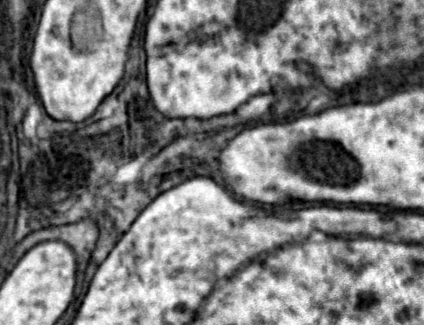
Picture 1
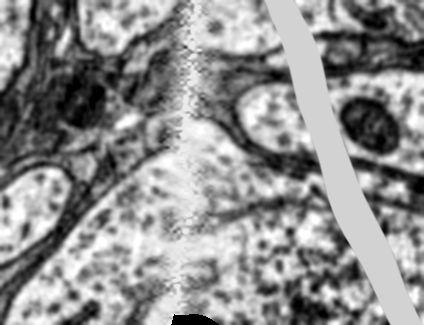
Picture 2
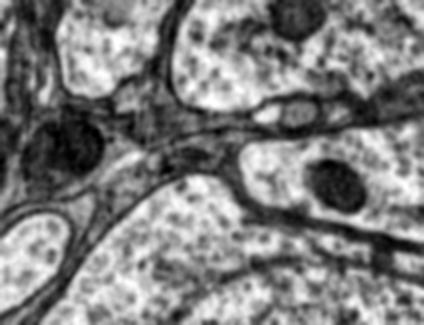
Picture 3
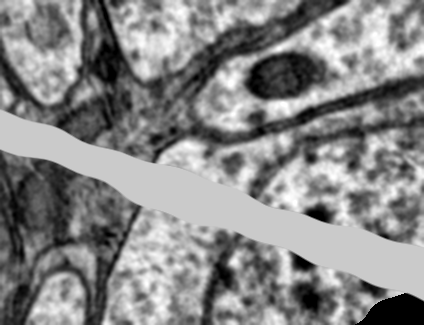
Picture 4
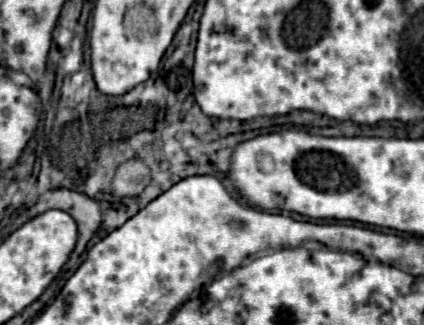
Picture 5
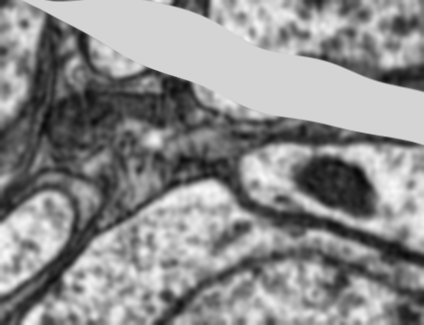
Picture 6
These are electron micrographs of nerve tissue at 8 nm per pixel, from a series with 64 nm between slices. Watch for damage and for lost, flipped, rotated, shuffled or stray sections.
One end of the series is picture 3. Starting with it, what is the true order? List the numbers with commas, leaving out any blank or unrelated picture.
3, 2, 1, 6, 4, 5

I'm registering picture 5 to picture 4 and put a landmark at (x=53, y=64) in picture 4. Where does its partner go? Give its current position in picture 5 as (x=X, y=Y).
(x=130, y=54)

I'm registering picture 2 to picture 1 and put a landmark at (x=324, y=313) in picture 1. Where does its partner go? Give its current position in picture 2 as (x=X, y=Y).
(x=307, y=274)

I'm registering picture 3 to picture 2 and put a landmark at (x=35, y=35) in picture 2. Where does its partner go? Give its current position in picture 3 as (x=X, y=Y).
(x=17, y=85)

